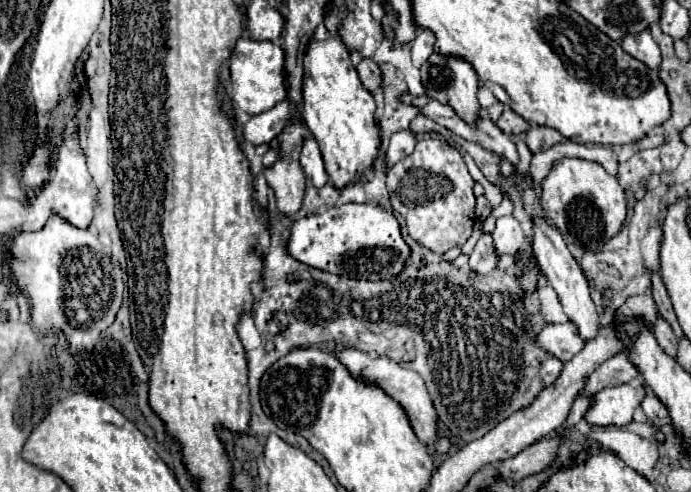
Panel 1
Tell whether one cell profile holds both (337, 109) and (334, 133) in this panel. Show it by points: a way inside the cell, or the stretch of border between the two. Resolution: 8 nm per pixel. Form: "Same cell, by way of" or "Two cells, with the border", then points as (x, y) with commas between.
Same cell, by way of (337, 121)

